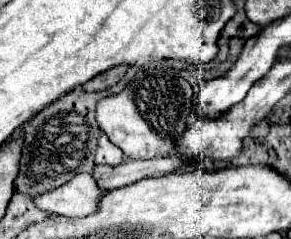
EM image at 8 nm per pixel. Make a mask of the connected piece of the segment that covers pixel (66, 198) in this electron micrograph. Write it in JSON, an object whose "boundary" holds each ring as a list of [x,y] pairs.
{"boundary":[[[75,175],[69,183],[53,191],[47,191],[45,195],[37,195],[33,203],[47,213],[65,217],[83,217],[97,211],[97,201],[101,199],[103,193],[105,191],[97,187],[91,175]]]}

